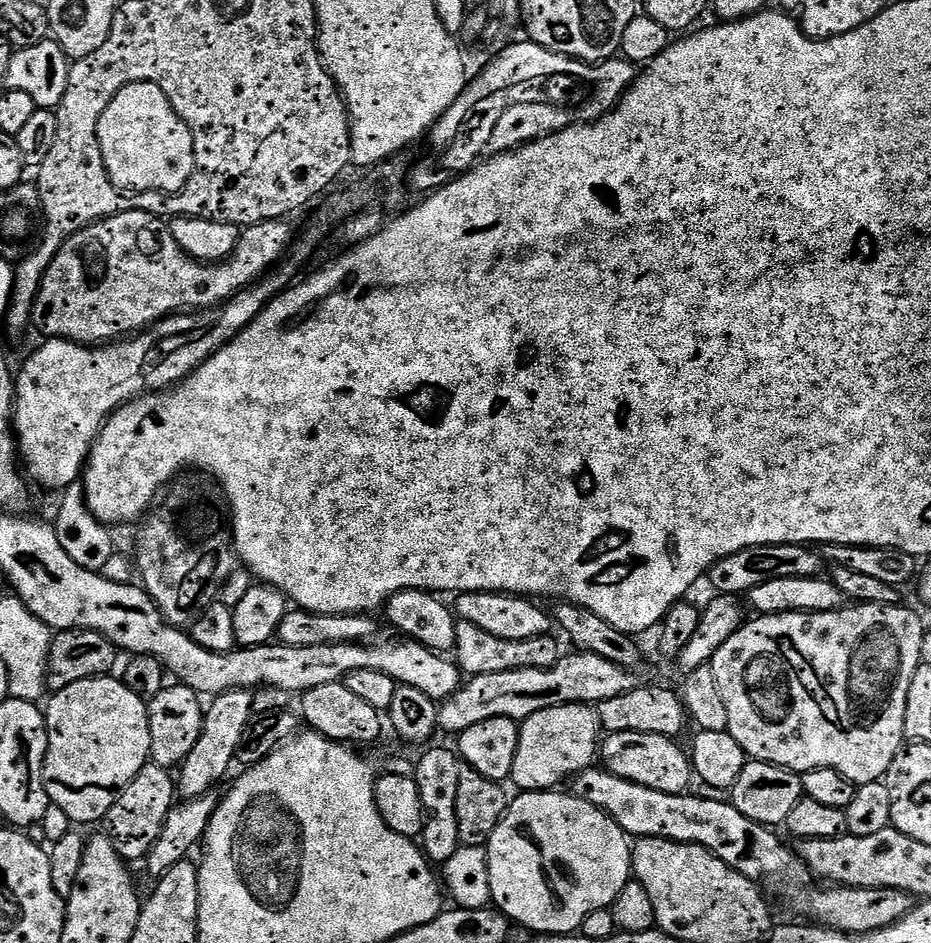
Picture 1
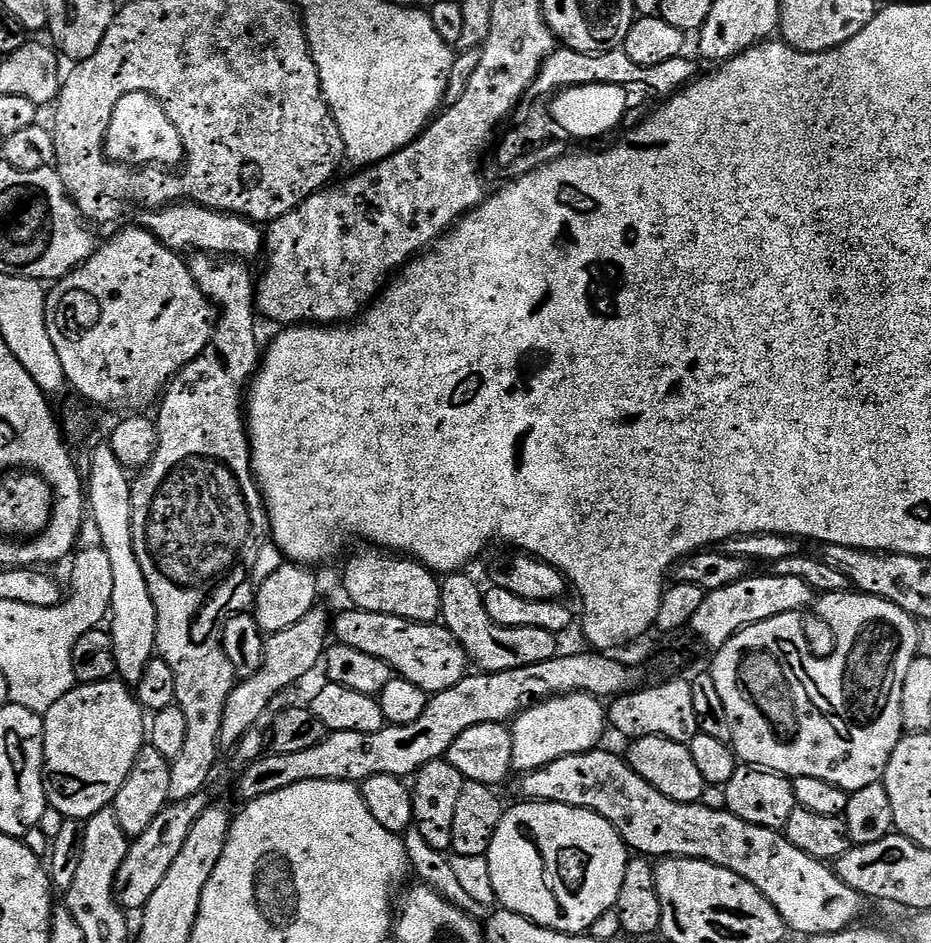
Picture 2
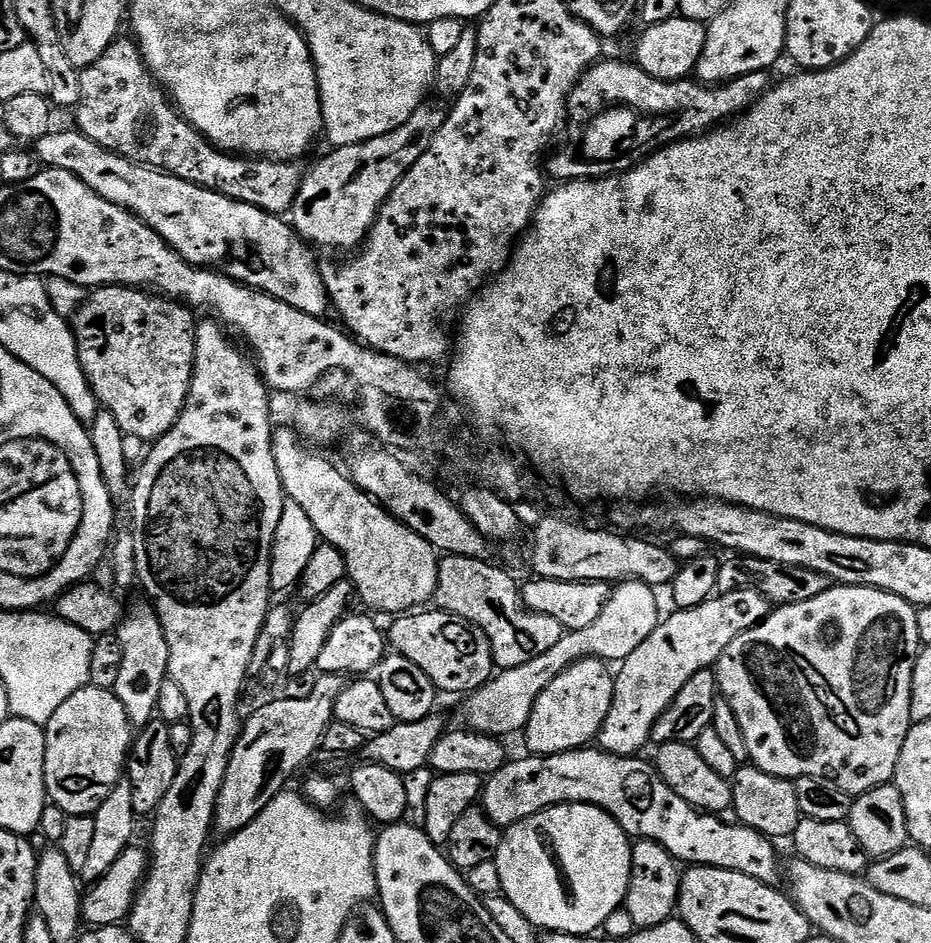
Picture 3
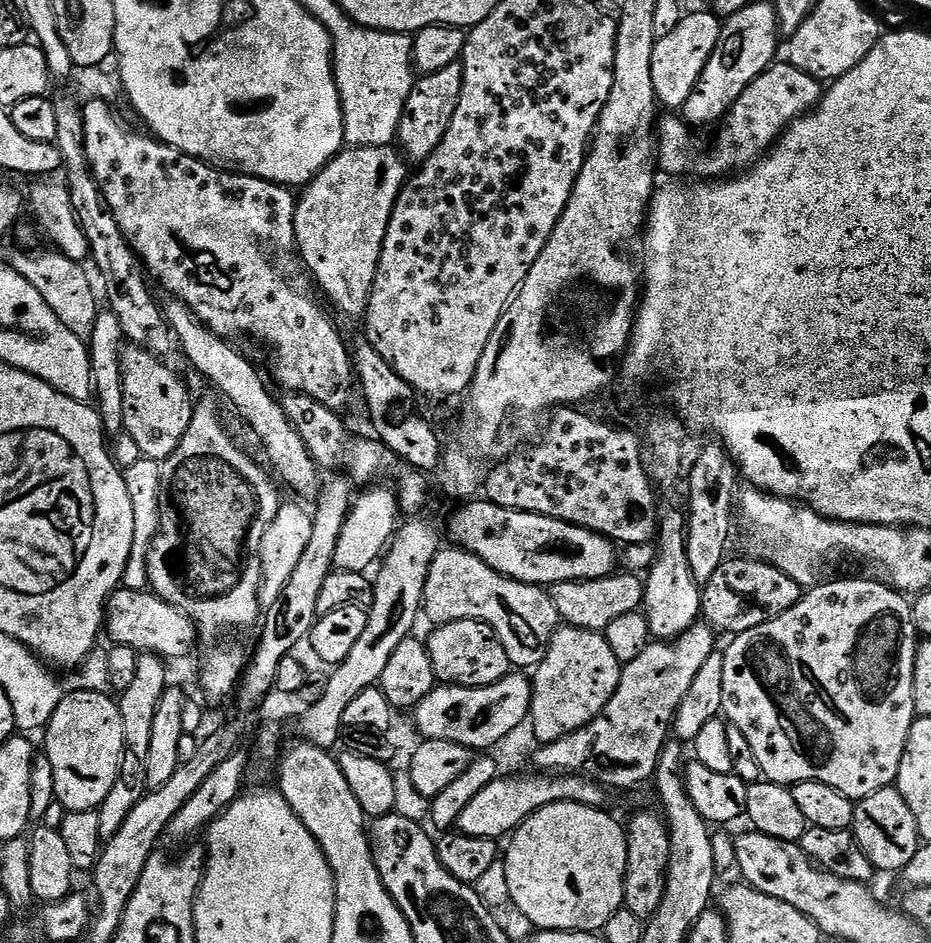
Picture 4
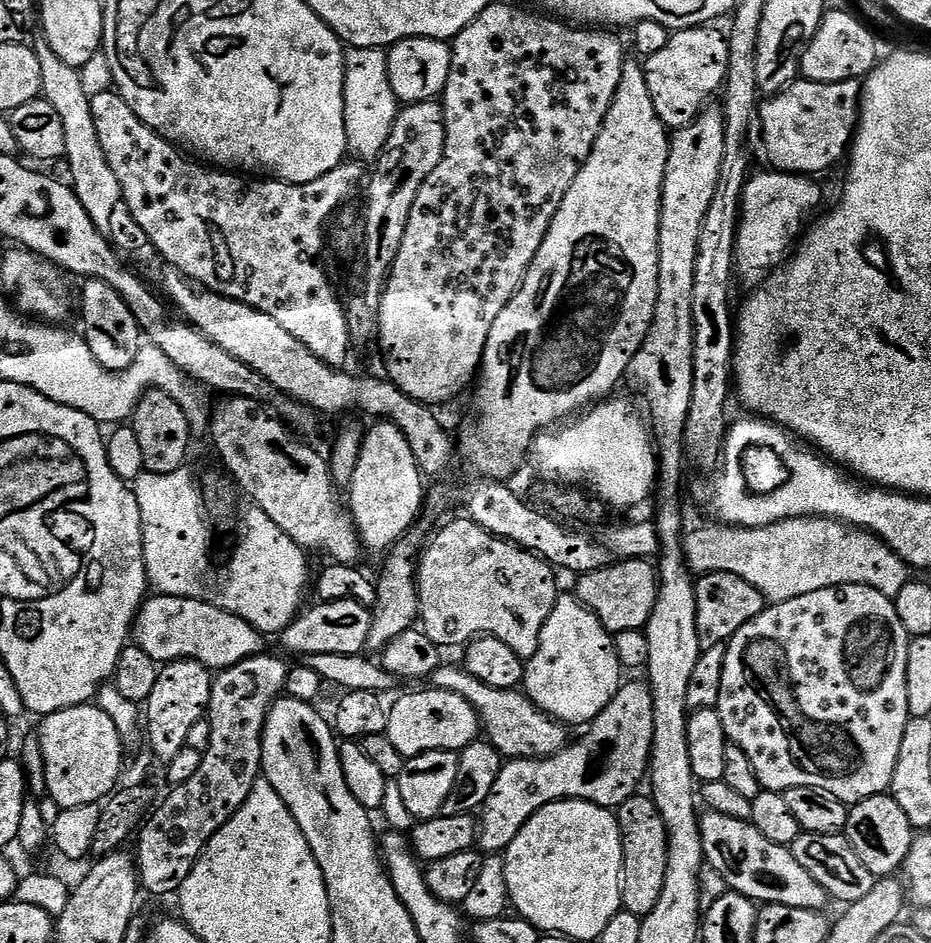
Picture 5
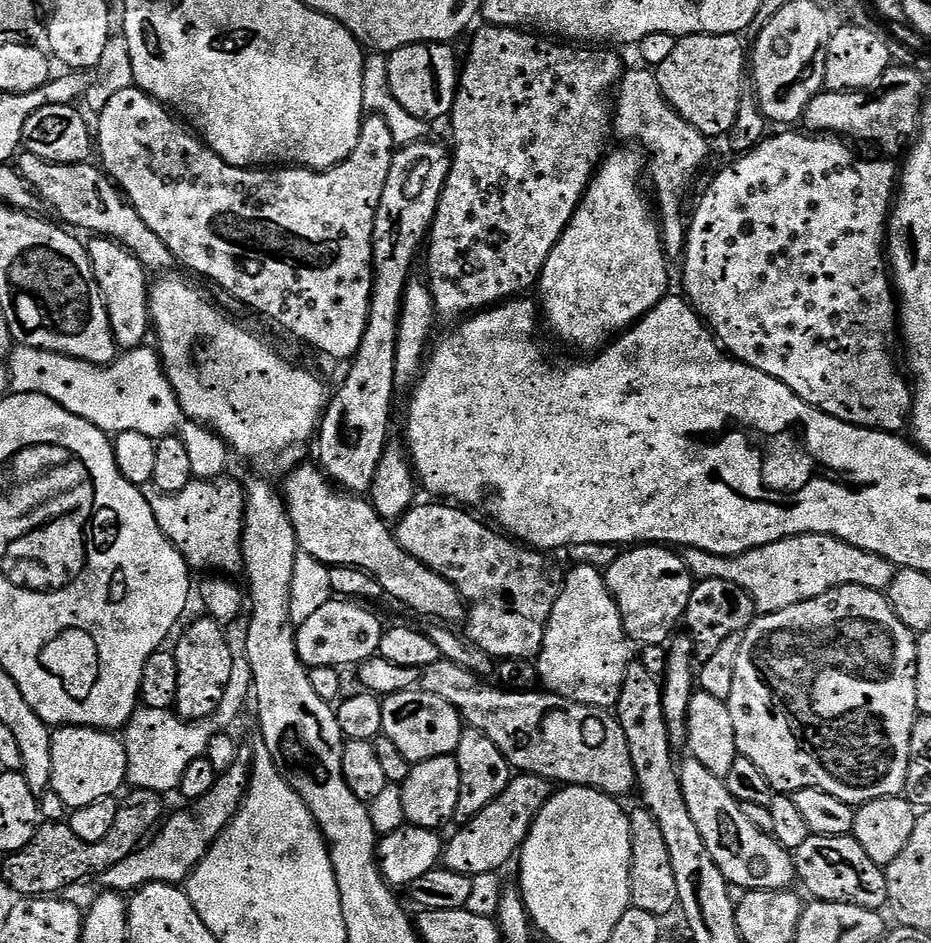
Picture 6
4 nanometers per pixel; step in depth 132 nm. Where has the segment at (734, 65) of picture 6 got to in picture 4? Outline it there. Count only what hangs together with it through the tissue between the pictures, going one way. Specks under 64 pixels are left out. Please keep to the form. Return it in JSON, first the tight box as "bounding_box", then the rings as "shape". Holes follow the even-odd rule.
{"bounding_box":[650,11,722,110],"shape":[[[715,11],[708,12],[692,12],[681,15],[678,26],[674,26],[674,30],[670,34],[659,37],[654,46],[654,58],[650,62],[650,78],[654,78],[654,90],[656,91],[657,101],[661,105],[664,104],[665,109],[680,110],[683,109],[686,98],[690,98],[690,94],[694,94],[694,86],[698,86],[698,78],[702,78],[702,70],[706,70],[706,62],[710,62],[710,54],[714,54],[714,50],[720,45],[720,30],[722,20]]]}

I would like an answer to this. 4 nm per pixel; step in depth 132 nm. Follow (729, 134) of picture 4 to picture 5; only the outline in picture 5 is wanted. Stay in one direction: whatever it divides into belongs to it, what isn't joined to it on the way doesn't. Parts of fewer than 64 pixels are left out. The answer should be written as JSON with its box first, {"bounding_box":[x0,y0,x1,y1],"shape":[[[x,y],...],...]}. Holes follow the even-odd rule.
{"bounding_box":[760,78,862,174],"shape":[[[797,78],[782,91],[769,95],[760,106],[760,121],[764,134],[763,147],[768,147],[768,156],[772,159],[771,167],[782,172],[797,174],[817,174],[832,168],[849,155],[856,126],[860,123],[860,104],[862,84],[860,80],[843,80],[833,84],[823,84]]]}

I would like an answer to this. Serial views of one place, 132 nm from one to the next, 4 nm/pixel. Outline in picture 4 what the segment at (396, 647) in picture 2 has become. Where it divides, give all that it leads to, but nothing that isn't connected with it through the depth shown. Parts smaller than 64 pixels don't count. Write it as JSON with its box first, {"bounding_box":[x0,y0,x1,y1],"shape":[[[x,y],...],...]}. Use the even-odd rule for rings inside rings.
{"bounding_box":[426,619,511,688],"shape":[[[462,619],[441,624],[431,630],[432,637],[427,637],[426,643],[434,674],[441,685],[457,684],[463,688],[481,688],[493,685],[511,673],[509,655],[489,624],[480,620]]]}

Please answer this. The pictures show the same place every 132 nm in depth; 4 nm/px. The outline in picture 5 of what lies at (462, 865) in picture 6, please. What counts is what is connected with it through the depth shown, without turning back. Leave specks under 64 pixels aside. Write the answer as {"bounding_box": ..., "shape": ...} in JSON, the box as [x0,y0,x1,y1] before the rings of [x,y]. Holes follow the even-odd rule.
{"bounding_box":[478,683,656,854],"shape":[[[625,683],[621,687],[620,692],[610,702],[610,706],[606,706],[606,710],[602,714],[598,714],[591,724],[587,725],[585,734],[581,740],[573,739],[568,747],[563,748],[561,752],[556,752],[552,756],[542,756],[540,758],[530,758],[529,760],[509,759],[507,763],[500,769],[498,782],[494,784],[494,790],[490,790],[490,798],[486,798],[482,815],[478,820],[478,844],[485,853],[503,854],[508,851],[510,842],[514,842],[514,838],[518,838],[518,830],[522,830],[522,826],[526,826],[526,822],[530,818],[534,818],[534,814],[538,814],[538,810],[542,810],[542,806],[553,804],[559,800],[588,800],[592,804],[597,804],[603,808],[619,809],[620,805],[625,804],[631,796],[637,795],[641,791],[640,783],[645,783],[646,777],[650,772],[652,762],[652,743],[656,734],[656,706],[653,699],[651,687],[647,683],[644,684],[628,684]]]}

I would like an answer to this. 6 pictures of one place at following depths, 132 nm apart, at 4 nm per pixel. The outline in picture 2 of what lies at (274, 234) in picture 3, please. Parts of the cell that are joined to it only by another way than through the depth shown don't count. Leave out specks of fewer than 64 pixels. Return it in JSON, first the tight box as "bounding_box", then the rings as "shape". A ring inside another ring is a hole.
{"bounding_box":[143,202,266,262],"shape":[[[173,202],[166,208],[145,211],[143,216],[143,227],[173,250],[188,248],[187,250],[198,252],[214,252],[218,256],[231,256],[248,262],[251,261],[251,256],[256,256],[259,252],[261,255],[266,248],[266,236],[259,223],[234,216],[230,212],[215,212],[200,204]]]}

